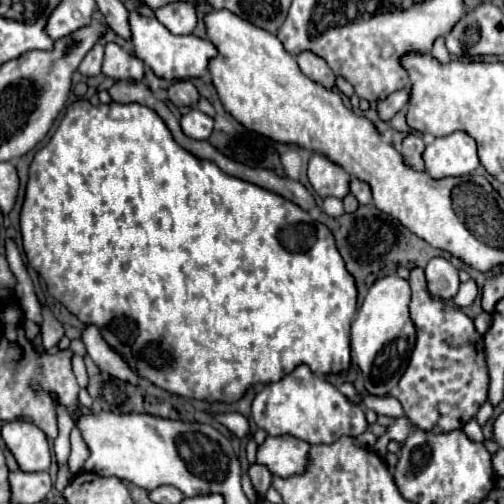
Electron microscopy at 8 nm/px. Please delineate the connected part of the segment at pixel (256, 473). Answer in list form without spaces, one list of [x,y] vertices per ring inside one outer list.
[[[257,463],[251,465],[249,477],[251,477],[251,483],[253,483],[253,489],[255,489],[257,497],[265,499],[265,493],[269,489],[269,471],[267,471],[267,467],[257,465]]]

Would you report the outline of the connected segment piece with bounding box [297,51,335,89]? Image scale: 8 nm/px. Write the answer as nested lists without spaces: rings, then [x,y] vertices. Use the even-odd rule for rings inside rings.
[[[303,51],[303,53],[297,55],[297,63],[299,63],[301,71],[309,79],[313,79],[315,83],[323,85],[325,89],[335,87],[335,75],[333,75],[333,71],[329,71],[329,65],[321,57],[317,57],[317,55],[309,53],[309,51]]]

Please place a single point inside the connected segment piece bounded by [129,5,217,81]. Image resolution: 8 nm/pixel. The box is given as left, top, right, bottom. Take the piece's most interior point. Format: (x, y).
(173, 57)

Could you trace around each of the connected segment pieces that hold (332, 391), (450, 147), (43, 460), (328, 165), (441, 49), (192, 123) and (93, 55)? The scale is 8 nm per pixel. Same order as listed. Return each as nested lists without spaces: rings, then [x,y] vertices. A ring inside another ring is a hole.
[[[299,365],[293,373],[277,383],[267,383],[263,391],[257,393],[253,401],[253,421],[269,435],[293,435],[309,445],[333,443],[341,435],[359,437],[369,427],[363,407],[349,401],[337,387],[309,371],[307,365]]]
[[[463,131],[437,137],[431,145],[425,147],[423,161],[425,161],[427,173],[433,179],[463,177],[473,173],[479,167],[477,145]]]
[[[11,421],[1,429],[7,449],[19,463],[21,471],[47,471],[51,465],[51,451],[45,433],[29,421]]]
[[[315,153],[309,161],[309,169],[307,169],[309,181],[313,185],[313,189],[321,195],[321,197],[337,197],[343,199],[349,193],[349,173],[333,163],[331,159],[327,159],[321,153]]]
[[[437,37],[437,39],[435,39],[431,53],[433,53],[439,61],[443,61],[443,63],[447,63],[447,61],[451,59],[451,55],[449,55],[449,51],[447,51],[447,47],[445,47],[445,37]]]
[[[191,109],[187,115],[181,117],[181,129],[191,139],[209,139],[213,131],[213,119],[199,109]]]
[[[97,43],[81,61],[79,65],[79,73],[85,77],[95,77],[101,73],[101,63],[103,63],[103,45]]]

